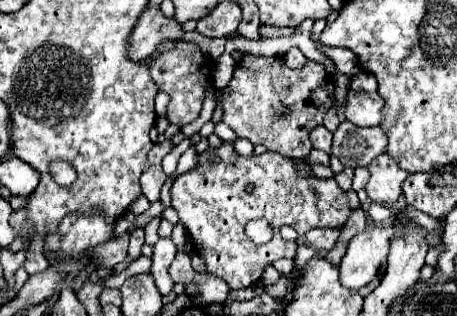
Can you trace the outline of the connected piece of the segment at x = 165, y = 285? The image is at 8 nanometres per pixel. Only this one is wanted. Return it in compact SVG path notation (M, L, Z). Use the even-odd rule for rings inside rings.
M159 238L159 242L153 246L153 266L151 266L151 274L155 278L155 284L159 286L159 292L165 296L173 290L171 278L167 274L167 268L171 264L171 260L175 258L177 248L173 244L171 238Z

